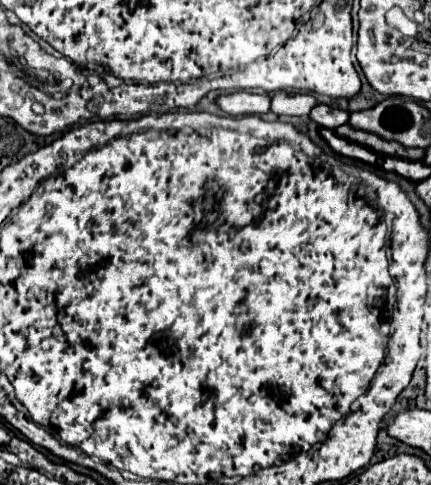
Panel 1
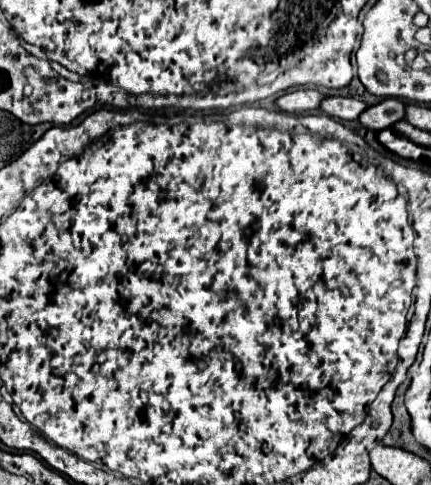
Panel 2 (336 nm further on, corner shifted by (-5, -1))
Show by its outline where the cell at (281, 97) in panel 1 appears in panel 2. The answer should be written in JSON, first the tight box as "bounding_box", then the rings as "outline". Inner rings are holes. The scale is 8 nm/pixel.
{"bounding_box":[321,97,369,121],"outline":[[[327,97],[323,99],[321,103],[321,111],[331,115],[331,117],[337,117],[337,119],[345,119],[345,121],[355,121],[359,119],[359,115],[367,109],[369,105],[365,105],[363,101],[359,99],[353,99],[353,97]]]}

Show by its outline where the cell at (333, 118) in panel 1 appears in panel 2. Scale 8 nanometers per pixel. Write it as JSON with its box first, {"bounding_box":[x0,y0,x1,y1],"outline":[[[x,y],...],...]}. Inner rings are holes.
{"bounding_box":[359,99,405,131],"outline":[[[385,99],[379,105],[373,105],[367,111],[363,111],[359,121],[367,129],[381,131],[381,129],[393,127],[403,117],[405,117],[405,103],[399,99]]]}

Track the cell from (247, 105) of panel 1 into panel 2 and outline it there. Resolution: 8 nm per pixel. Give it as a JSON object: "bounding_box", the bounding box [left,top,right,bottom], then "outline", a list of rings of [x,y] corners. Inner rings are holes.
{"bounding_box":[277,89,325,115],"outline":[[[297,89],[293,93],[281,95],[279,101],[277,101],[277,107],[281,111],[297,115],[297,113],[303,113],[303,111],[319,109],[323,99],[325,99],[325,95],[321,95],[317,89]]]}

